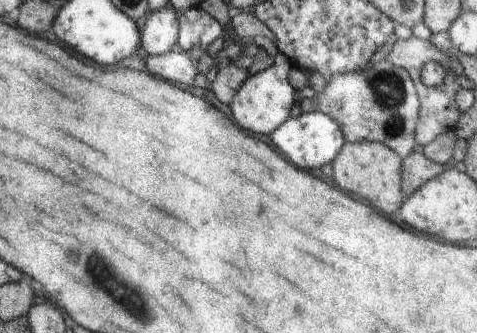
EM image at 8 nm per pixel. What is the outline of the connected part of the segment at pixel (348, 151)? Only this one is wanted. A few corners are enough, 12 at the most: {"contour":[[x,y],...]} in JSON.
{"contour":[[376,141],[346,142],[333,180],[396,217],[401,158]]}

